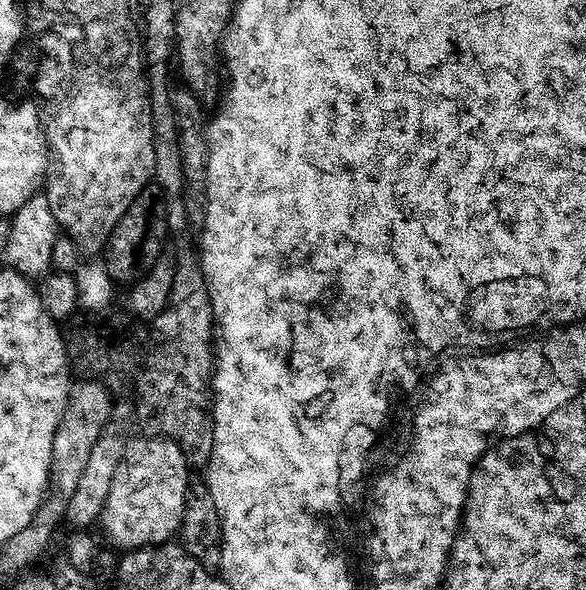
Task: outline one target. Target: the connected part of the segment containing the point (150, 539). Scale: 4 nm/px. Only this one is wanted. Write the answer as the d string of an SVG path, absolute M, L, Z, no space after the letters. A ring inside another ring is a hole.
M130 437L114 471L110 492L107 493L105 506L99 517L99 528L104 529L105 536L114 545L121 546L121 551L124 552L141 550L143 546L160 546L163 542L175 539L190 485L188 473L190 473L190 467L187 458L176 440L164 437Z

